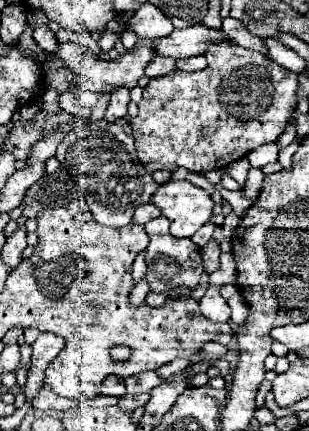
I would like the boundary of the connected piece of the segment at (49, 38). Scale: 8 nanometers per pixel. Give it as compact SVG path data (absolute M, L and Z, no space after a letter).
M46 25L34 29L34 41L36 41L46 53L54 53L54 51L58 49L58 45L60 45L58 39L56 39L56 35L54 35L54 31L50 31Z

